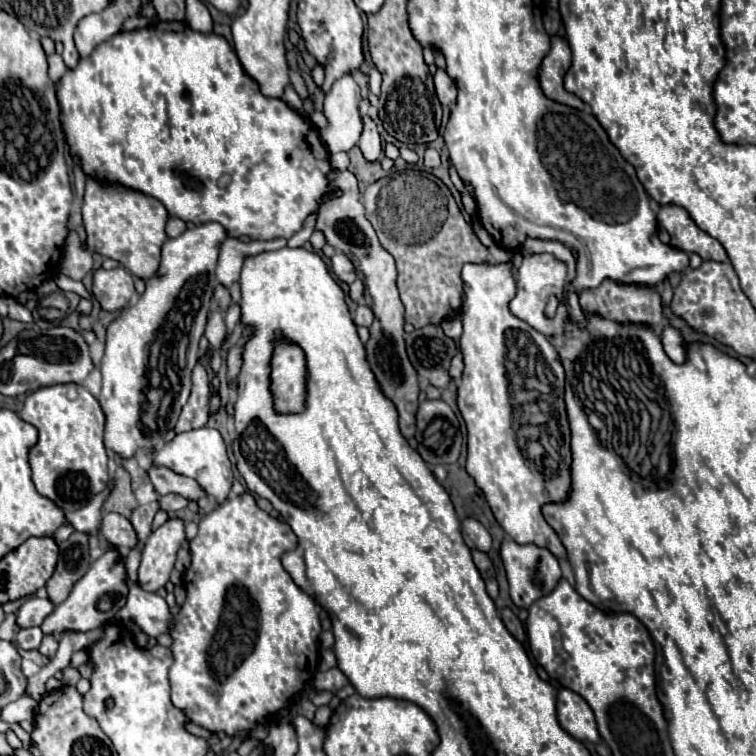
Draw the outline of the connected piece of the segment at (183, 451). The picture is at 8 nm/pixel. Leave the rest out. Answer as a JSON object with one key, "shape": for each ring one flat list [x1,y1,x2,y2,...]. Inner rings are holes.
{"shape":[[198,428,190,430,186,434,176,434,176,438,164,448,154,452,154,464,156,466,166,466,176,474,188,476,200,484,200,488,206,492,208,498,212,498,216,504,222,504,232,488,232,466,226,456,226,446,218,430,214,428]]}

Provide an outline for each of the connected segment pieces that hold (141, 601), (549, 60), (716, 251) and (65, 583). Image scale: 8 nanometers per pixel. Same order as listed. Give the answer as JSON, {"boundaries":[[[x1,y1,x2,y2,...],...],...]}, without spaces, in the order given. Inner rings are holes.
{"boundaries":[[[126,576,126,586,128,586,126,604,118,610,114,622,118,624,134,622,148,638,156,638,158,634,168,632,172,614,168,610,166,600,158,594,142,590,128,576]],[[552,36,550,42,552,42,550,52,542,58,542,64,540,64,540,88,550,100,556,100,556,102,566,104,576,110,582,110,584,102,578,96,566,92,564,84,562,84,564,74,570,68,570,56,568,56,570,46,560,36]],[[660,206,658,222,670,234,670,244,682,252,694,252,702,260,714,262,728,262,728,254,718,240,702,232,688,216,684,208,678,206]],[[72,532,72,536,60,544,60,556,56,564,56,572,46,582,48,598,54,604,60,604,70,594,74,582,86,574,90,568,90,554,88,554,88,536,82,532]]]}

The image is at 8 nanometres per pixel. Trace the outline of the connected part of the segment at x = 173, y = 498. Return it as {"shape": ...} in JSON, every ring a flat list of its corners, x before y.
{"shape":[[166,494,166,496,160,496,160,508,166,510,166,512,172,512,172,510,182,510,190,504,188,498,184,496,178,496,178,494]]}

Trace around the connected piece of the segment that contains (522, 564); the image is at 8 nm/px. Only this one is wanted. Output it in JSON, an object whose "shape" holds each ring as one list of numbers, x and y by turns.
{"shape":[[504,540,500,554,502,554,504,568,506,568,508,584,510,584,510,596,518,608,528,608,534,600,550,594,550,590,554,590,554,586,558,584,562,576,556,556,552,556,546,548,538,548,534,544,522,546,512,540]]}

